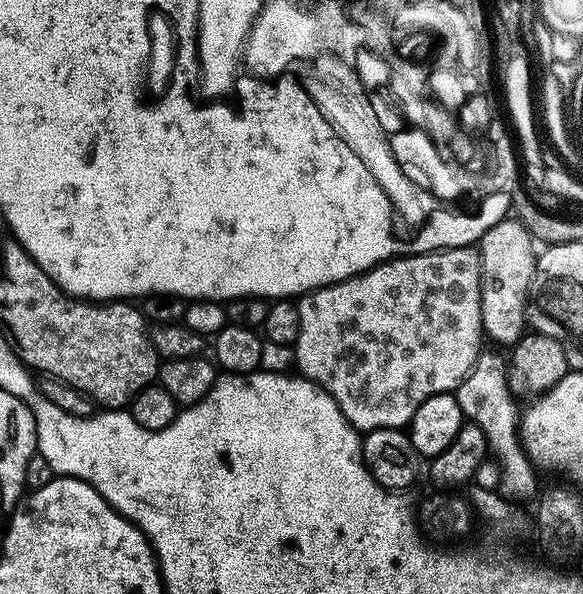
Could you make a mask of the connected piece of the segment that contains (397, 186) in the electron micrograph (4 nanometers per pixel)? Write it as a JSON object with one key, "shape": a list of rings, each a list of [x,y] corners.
{"shape":[[[328,58],[324,61],[326,61],[325,64],[322,64],[323,62],[309,63],[307,65],[309,68],[304,73],[299,73],[300,83],[310,94],[310,98],[316,103],[321,114],[331,122],[336,133],[346,142],[346,146],[350,146],[350,150],[354,150],[354,154],[358,154],[358,158],[362,158],[362,162],[366,163],[371,172],[375,173],[376,179],[384,185],[385,192],[392,196],[396,208],[405,208],[406,179],[395,160],[389,140],[390,136],[378,124],[378,117],[371,106],[369,89],[356,75],[356,69],[351,63],[343,64],[345,61],[340,58]]]}

